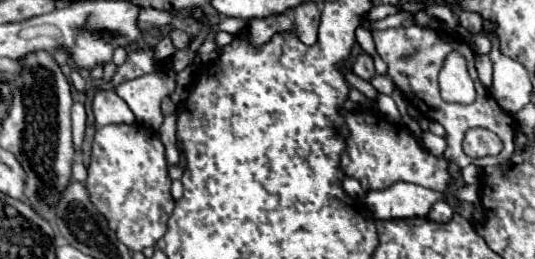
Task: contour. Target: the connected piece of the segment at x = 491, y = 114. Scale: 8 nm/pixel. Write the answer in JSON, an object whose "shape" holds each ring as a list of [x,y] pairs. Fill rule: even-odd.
{"shape":[[[396,27],[396,29],[386,29],[386,31],[372,31],[372,35],[374,35],[374,43],[376,43],[378,55],[388,65],[388,75],[392,77],[392,81],[396,83],[396,87],[402,91],[402,95],[406,97],[406,101],[410,105],[414,105],[424,117],[428,117],[432,121],[438,121],[446,129],[448,149],[444,153],[444,157],[448,161],[456,163],[458,167],[466,167],[470,163],[474,163],[478,167],[490,167],[490,165],[506,165],[510,161],[510,157],[514,153],[516,119],[512,119],[502,109],[498,111],[498,103],[494,101],[494,97],[486,89],[482,91],[482,83],[478,79],[478,73],[476,73],[476,91],[478,91],[478,97],[476,97],[476,101],[472,105],[446,103],[440,97],[440,91],[438,91],[438,73],[440,73],[440,69],[444,65],[446,55],[450,51],[458,51],[460,55],[466,57],[466,61],[470,65],[474,63],[474,51],[466,43],[462,43],[462,41],[458,41],[454,37],[442,37],[434,29],[428,29],[428,27]],[[470,127],[484,127],[484,129],[494,131],[502,139],[502,143],[504,143],[502,153],[496,155],[496,157],[482,157],[482,159],[474,159],[474,161],[468,155],[464,155],[464,151],[462,151],[462,139],[464,139],[464,133]]]}

